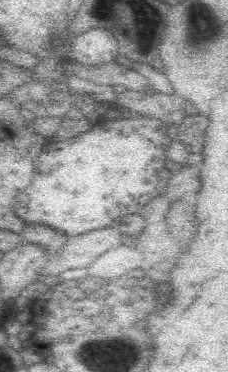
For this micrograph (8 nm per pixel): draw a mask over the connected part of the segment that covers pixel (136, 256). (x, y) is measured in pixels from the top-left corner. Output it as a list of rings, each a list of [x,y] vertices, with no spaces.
[[[117,246],[101,254],[95,262],[91,262],[87,270],[95,278],[119,278],[127,270],[133,270],[139,266],[141,266],[141,254],[137,250],[127,246]]]

